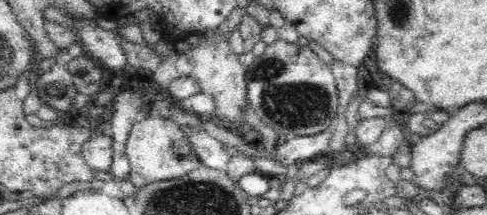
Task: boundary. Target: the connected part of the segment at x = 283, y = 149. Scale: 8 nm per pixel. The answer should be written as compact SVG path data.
M333 128L310 136L292 136L274 149L276 153L274 160L279 160L283 166L288 167L296 161L305 162L324 153L330 154L331 137L333 137Z

